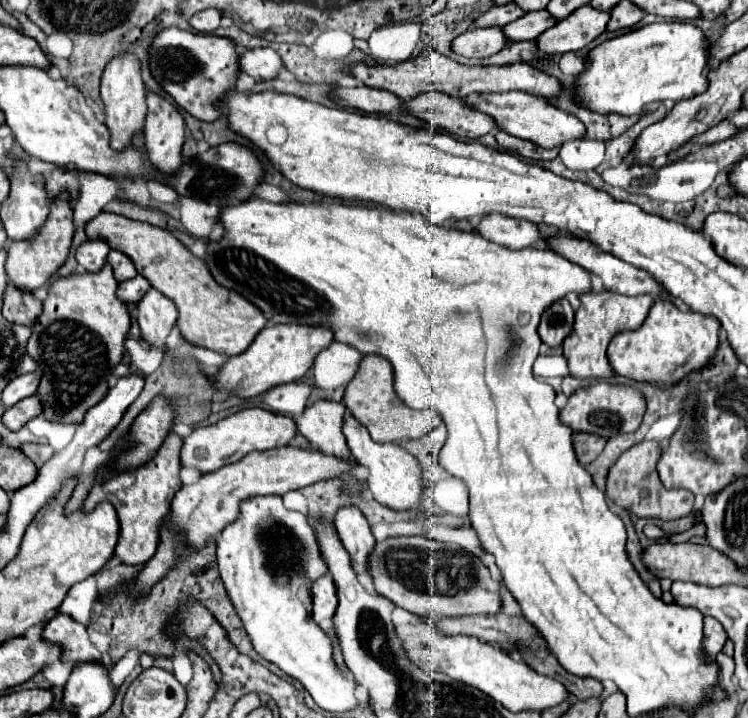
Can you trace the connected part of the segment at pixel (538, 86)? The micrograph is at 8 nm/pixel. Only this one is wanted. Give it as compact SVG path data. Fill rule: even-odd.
M427 48L419 58L415 60L425 60L423 64L413 68L413 60L401 62L397 66L365 66L357 64L351 68L351 74L359 78L365 86L371 88L381 88L395 92L403 100L411 100L423 92L433 92L441 90L451 96L461 96L467 98L471 94L487 94L487 92L511 92L511 90L521 90L533 96L543 96L543 98L555 98L561 94L563 86L555 76L549 76L529 64L509 64L509 66L463 66L443 54L439 54L433 48Z

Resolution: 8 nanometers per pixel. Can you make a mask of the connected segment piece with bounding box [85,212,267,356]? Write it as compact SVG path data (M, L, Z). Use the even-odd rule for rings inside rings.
M101 212L85 224L87 240L103 240L111 248L125 252L139 274L143 274L153 288L175 302L179 310L179 324L183 338L195 346L223 352L229 356L245 352L255 336L267 326L267 316L243 294L221 286L209 272L207 264L193 256L175 236L163 228L147 222L137 222L119 214Z

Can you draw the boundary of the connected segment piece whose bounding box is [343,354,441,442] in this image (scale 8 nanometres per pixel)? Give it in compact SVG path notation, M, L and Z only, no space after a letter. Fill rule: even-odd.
M367 354L361 360L359 372L345 388L343 404L369 430L375 442L397 442L405 438L411 438L411 440L421 438L441 424L441 416L435 410L413 410L397 398L393 390L393 368L389 360L385 360L379 354Z

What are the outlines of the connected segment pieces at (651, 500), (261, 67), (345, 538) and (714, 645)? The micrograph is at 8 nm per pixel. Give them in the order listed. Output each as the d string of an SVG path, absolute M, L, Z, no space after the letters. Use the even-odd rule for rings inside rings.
M639 442L625 450L607 474L605 496L639 518L677 520L687 516L693 508L693 494L687 490L665 490L657 474L657 462L661 458L661 452L663 450L659 442Z
M253 48L241 54L241 72L253 76L257 82L273 80L285 68L283 60L273 48Z
M343 508L335 516L337 534L349 552L351 566L357 574L369 574L369 556L375 548L369 522L357 508Z
M705 618L705 628L703 628L703 646L705 646L705 652L715 658L721 648L725 646L727 642L727 634L723 630L723 626L715 620L715 618Z

